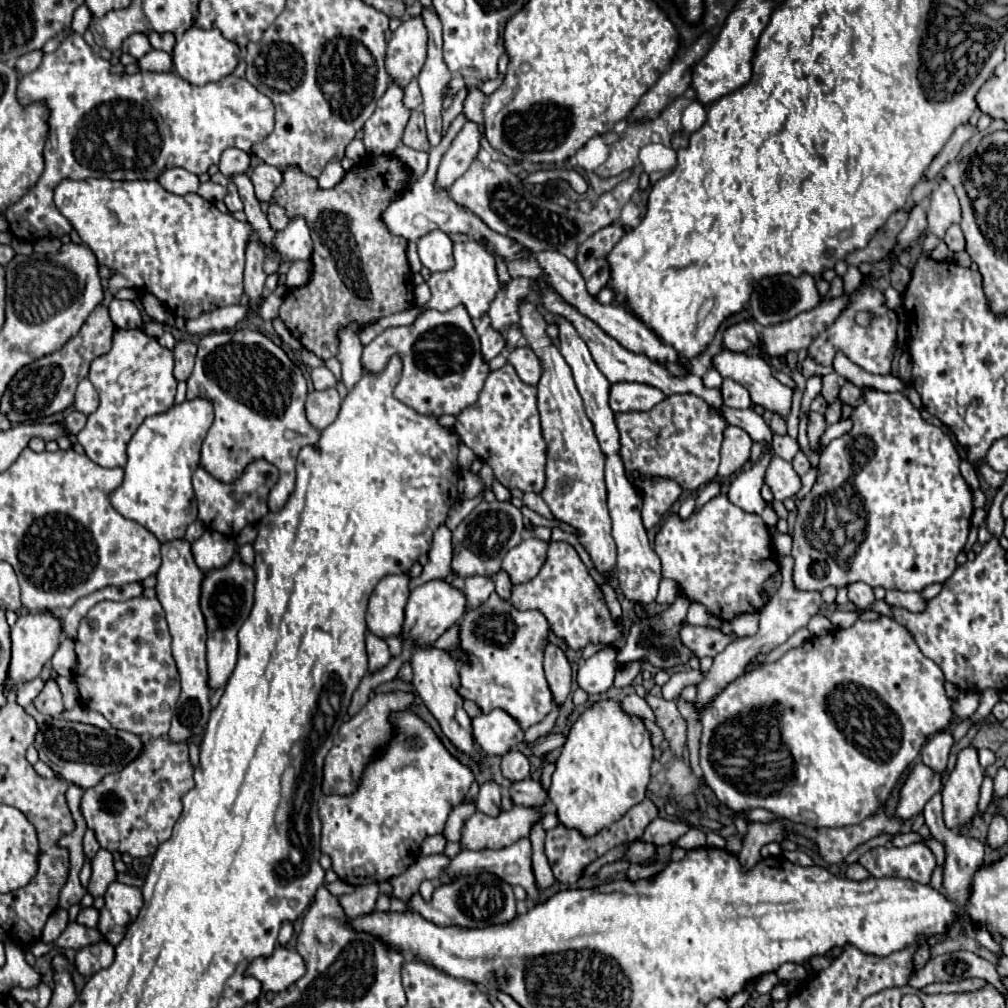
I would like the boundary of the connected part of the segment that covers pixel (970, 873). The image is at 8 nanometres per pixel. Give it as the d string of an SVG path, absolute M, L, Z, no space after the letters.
M935 793L925 809L923 809L923 815L925 815L925 823L929 825L931 829L931 837L935 837L937 841L941 841L945 845L945 851L947 851L947 861L945 861L945 873L943 873L943 891L947 897L955 899L961 907L969 901L971 897L971 887L973 887L973 877L975 873L983 867L983 857L985 857L985 847L981 841L973 839L971 835L959 835L957 831L953 829L947 829L945 823L943 823L943 811L941 811L941 793Z

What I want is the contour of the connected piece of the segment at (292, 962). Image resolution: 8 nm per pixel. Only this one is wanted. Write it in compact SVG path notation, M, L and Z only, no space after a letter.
M275 947L273 955L255 959L245 971L245 975L261 981L259 999L263 999L267 991L271 991L271 993L285 991L285 987L289 987L291 983L301 979L303 973L305 973L305 963L303 963L301 955L297 955L295 951L289 951L285 947Z

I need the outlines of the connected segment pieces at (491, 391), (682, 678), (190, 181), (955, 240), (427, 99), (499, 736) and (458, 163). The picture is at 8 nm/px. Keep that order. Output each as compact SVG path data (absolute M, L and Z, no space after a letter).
M509 363L489 373L479 399L457 415L455 431L481 461L491 465L495 479L503 487L521 489L525 493L543 491L547 445L539 425L537 393L533 385L519 379Z
M681 669L677 673L671 675L671 679L661 687L663 689L663 697L665 699L671 699L671 701L677 701L679 699L679 693L687 687L687 685L695 685L703 679L703 673L700 669Z
M171 167L171 169L165 169L161 175L159 175L159 183L175 193L175 195L187 195L187 193L193 193L199 189L199 179L197 175L189 173L187 169L181 169L181 167Z
M951 225L949 229L947 229L947 233L945 233L945 243L949 245L949 249L951 251L963 251L965 249L965 237L963 237L963 231L961 231L961 227L959 225Z
M431 7L421 9L421 19L427 29L427 61L421 69L417 81L423 93L423 113L427 121L427 139L431 149L441 143L443 127L441 127L441 93L451 79L449 69L443 63L441 55L441 21L437 19Z
M501 709L477 715L471 721L471 733L481 751L491 757L501 757L523 741L523 729Z
M467 121L441 159L437 171L437 185L445 189L451 187L451 183L457 177L461 177L467 171L467 167L473 163L479 149L481 149L479 125L475 121Z

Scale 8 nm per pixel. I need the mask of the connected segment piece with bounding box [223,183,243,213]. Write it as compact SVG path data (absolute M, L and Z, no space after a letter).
M233 183L227 185L227 195L225 195L223 201L225 201L225 205L227 205L227 209L229 209L231 213L235 213L235 211L243 211L243 203L241 203L241 199L239 199L237 189L233 187Z

